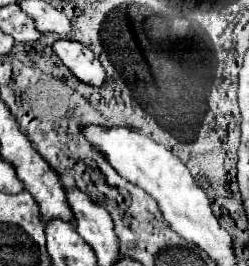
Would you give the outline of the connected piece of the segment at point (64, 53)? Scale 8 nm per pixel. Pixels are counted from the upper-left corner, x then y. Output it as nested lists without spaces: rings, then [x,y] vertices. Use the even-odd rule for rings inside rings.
[[[59,39],[53,43],[53,53],[73,71],[73,75],[85,83],[101,85],[105,81],[105,71],[97,61],[95,53],[79,41]]]

